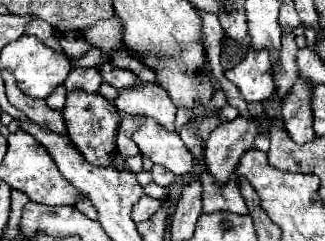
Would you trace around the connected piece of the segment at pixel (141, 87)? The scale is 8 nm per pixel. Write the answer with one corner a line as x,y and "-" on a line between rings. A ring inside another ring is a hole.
138,79
136,85
118,89
114,105
122,115
142,113
146,117
156,119
166,129
174,131
176,105
170,101
170,95
156,83
144,83

